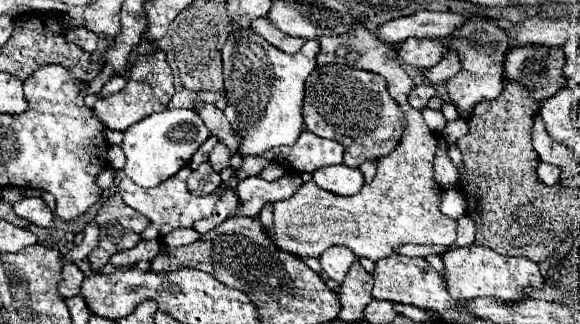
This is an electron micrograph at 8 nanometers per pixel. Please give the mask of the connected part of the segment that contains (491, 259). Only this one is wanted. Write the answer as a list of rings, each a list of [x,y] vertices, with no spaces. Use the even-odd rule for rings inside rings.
[[[480,245],[448,249],[442,253],[442,263],[448,293],[454,299],[488,297],[488,295],[496,299],[526,299],[526,295],[522,295],[526,287],[542,287],[542,273],[536,263],[528,261],[526,257],[504,257]]]

